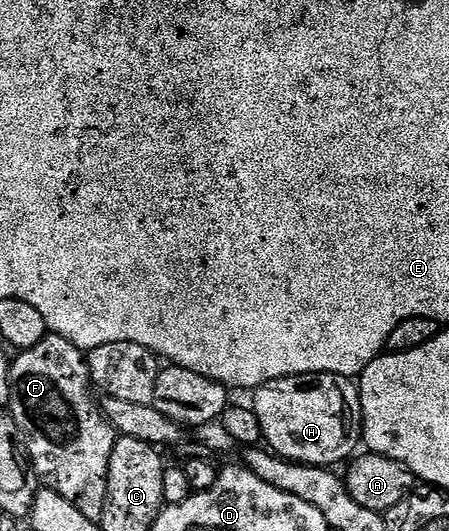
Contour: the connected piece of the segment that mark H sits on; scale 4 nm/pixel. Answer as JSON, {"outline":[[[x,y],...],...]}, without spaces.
{"outline":[[[317,386],[317,390],[289,390],[289,394],[255,394],[251,409],[257,415],[264,445],[276,457],[305,468],[337,466],[350,457],[345,430],[333,426],[333,422],[341,422],[337,398],[317,398],[321,390],[325,390],[325,386]]]}

